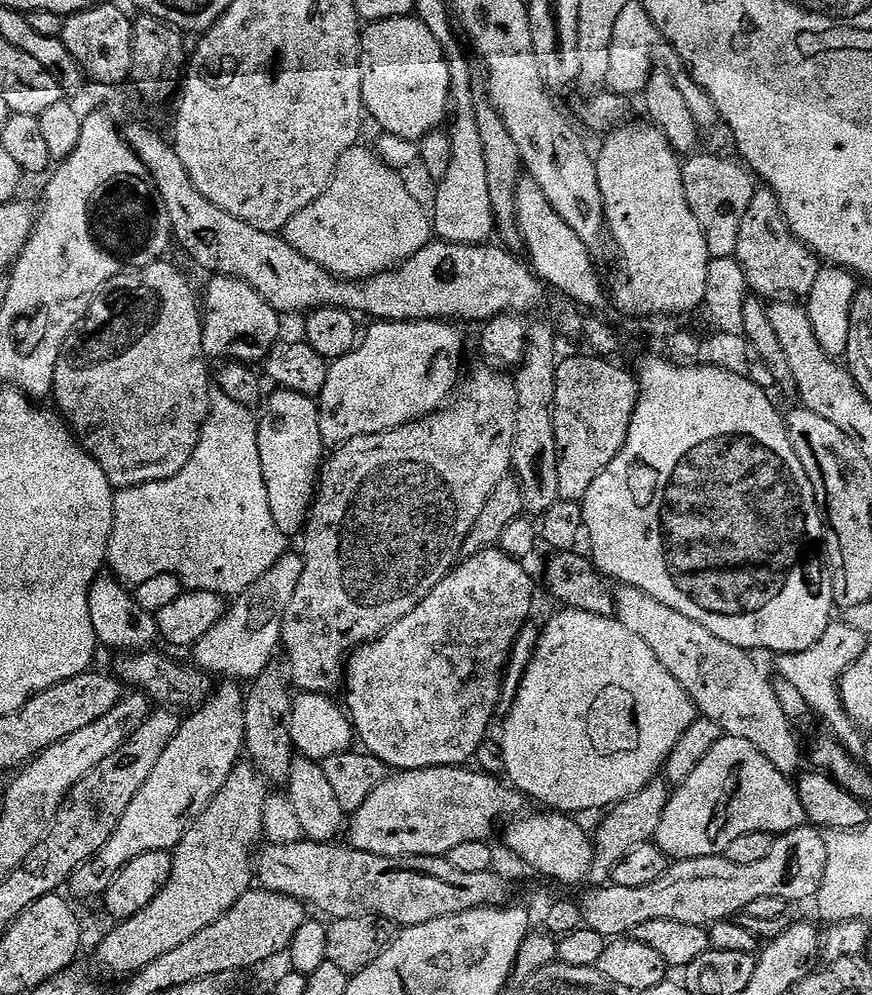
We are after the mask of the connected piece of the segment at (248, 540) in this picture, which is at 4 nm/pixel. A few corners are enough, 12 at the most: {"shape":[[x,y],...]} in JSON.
{"shape":[[216,390],[190,462],[116,492],[107,567],[235,598],[289,551],[258,420]]}

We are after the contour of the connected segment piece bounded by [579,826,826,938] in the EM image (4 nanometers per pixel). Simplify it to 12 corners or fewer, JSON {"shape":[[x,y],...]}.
{"shape":[[781,832],[762,862],[669,863],[650,886],[592,886],[584,924],[624,938],[670,918],[711,926],[758,898],[811,901],[824,832]]}

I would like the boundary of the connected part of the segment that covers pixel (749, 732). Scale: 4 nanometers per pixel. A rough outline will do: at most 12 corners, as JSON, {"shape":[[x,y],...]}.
{"shape":[[634,586],[620,624],[783,776],[798,732],[745,649]]}

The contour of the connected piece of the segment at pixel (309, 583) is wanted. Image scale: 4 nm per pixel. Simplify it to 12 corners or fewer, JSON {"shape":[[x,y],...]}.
{"shape":[[513,377],[323,461],[300,692],[446,578],[513,471]]}

